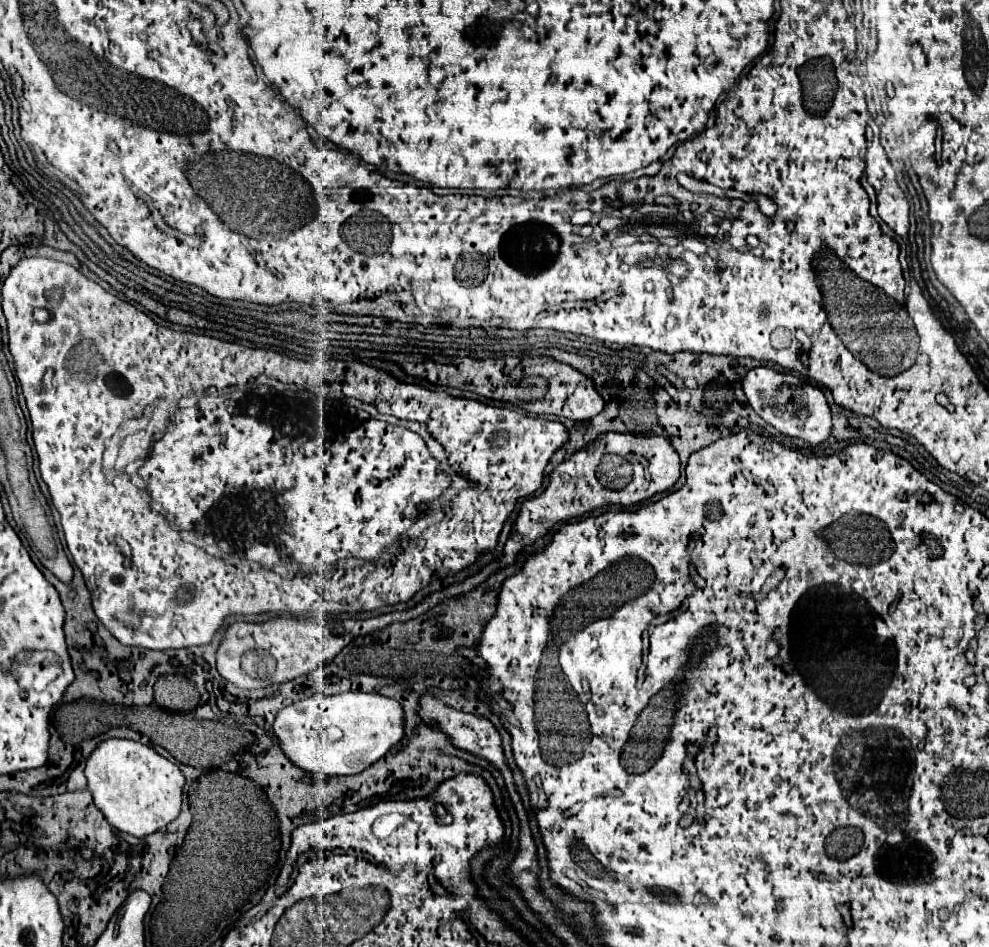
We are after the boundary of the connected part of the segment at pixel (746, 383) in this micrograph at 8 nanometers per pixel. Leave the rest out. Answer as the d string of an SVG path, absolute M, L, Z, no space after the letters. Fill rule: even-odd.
M759 365L747 371L741 387L755 413L763 417L769 425L773 425L777 431L791 437L801 437L811 445L817 445L831 435L831 409L827 405L823 391L813 385L801 387L799 377L793 377L789 373L779 373L771 367Z

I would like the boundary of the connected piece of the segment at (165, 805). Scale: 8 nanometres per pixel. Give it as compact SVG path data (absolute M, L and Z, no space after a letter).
M105 739L89 755L85 775L95 805L113 827L133 837L147 837L167 827L181 811L185 777L153 747L129 739Z

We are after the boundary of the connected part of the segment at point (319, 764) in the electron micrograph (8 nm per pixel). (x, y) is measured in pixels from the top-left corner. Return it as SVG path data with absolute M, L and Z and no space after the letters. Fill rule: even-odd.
M361 691L313 695L297 701L277 713L271 731L295 767L323 777L365 771L405 735L401 705L395 699Z

